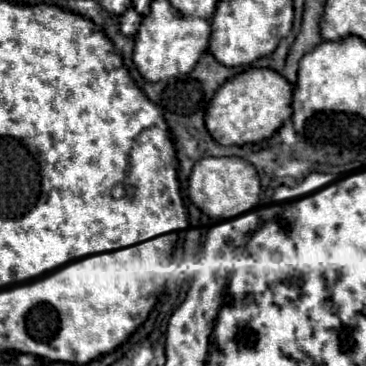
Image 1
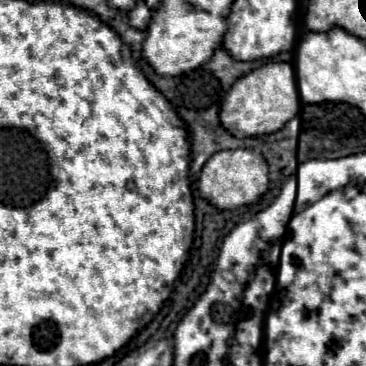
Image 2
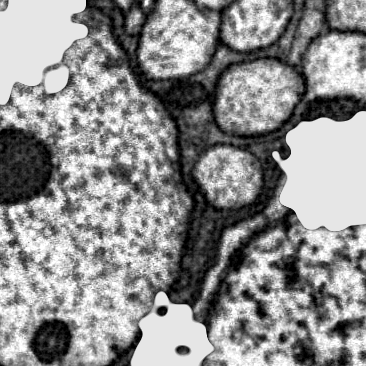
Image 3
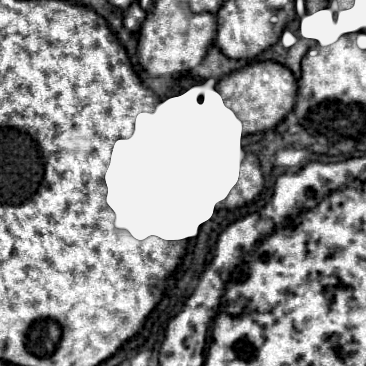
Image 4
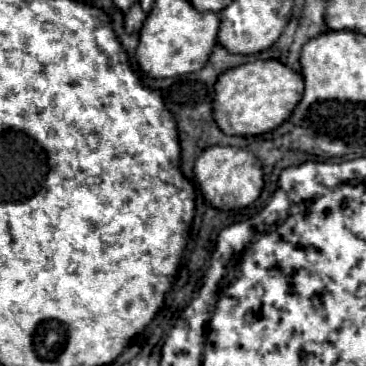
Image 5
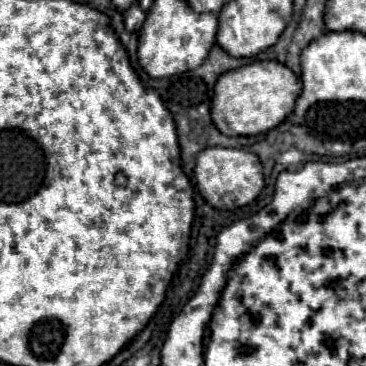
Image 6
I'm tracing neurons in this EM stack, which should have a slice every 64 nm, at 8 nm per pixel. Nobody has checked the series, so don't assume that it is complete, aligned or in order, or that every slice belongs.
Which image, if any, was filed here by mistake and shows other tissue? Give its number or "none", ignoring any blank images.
none

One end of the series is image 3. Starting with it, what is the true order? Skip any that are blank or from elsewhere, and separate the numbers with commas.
3, 5, 6, 4, 1, 2

